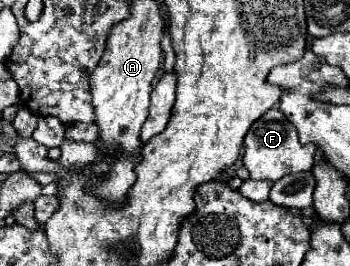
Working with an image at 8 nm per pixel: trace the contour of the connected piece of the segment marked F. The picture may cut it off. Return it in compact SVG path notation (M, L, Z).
M275 108L267 110L259 120L253 122L245 136L243 144L243 166L249 170L253 180L279 180L287 174L295 172L305 172L313 168L313 156L315 156L315 146L307 144L301 146L297 140L297 130L295 126Z

